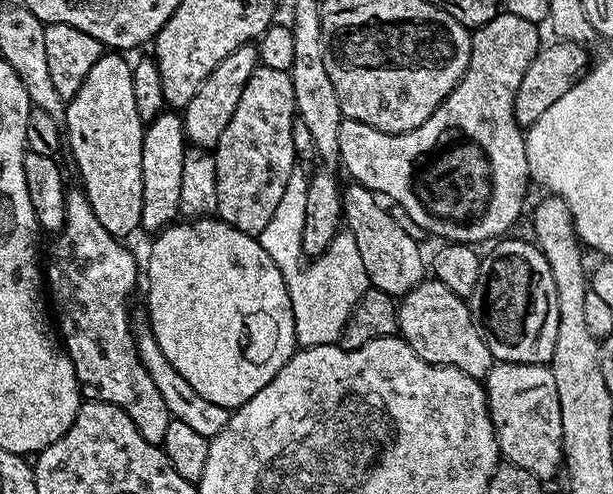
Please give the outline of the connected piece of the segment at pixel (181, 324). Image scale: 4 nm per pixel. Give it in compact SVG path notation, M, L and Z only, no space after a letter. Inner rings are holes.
M194 218L189 222L175 222L169 228L164 228L157 233L153 240L154 245L150 248L150 261L144 264L145 279L146 276L150 279L150 293L146 296L147 302L150 303L148 323L150 329L154 331L154 337L164 358L168 358L168 362L172 362L172 366L176 366L180 378L185 378L188 386L192 386L192 390L196 390L196 394L200 394L200 398L208 398L208 402L216 402L216 406L224 406L231 410L240 407L256 394L260 394L260 390L264 390L264 386L268 386L268 382L272 382L272 378L276 378L276 374L280 374L282 367L294 357L298 344L294 329L294 315L292 314L292 298L288 294L288 286L284 282L276 262L272 262L272 258L268 258L268 250L264 250L264 246L258 239L249 236L246 232L236 230L230 224L217 218Z

